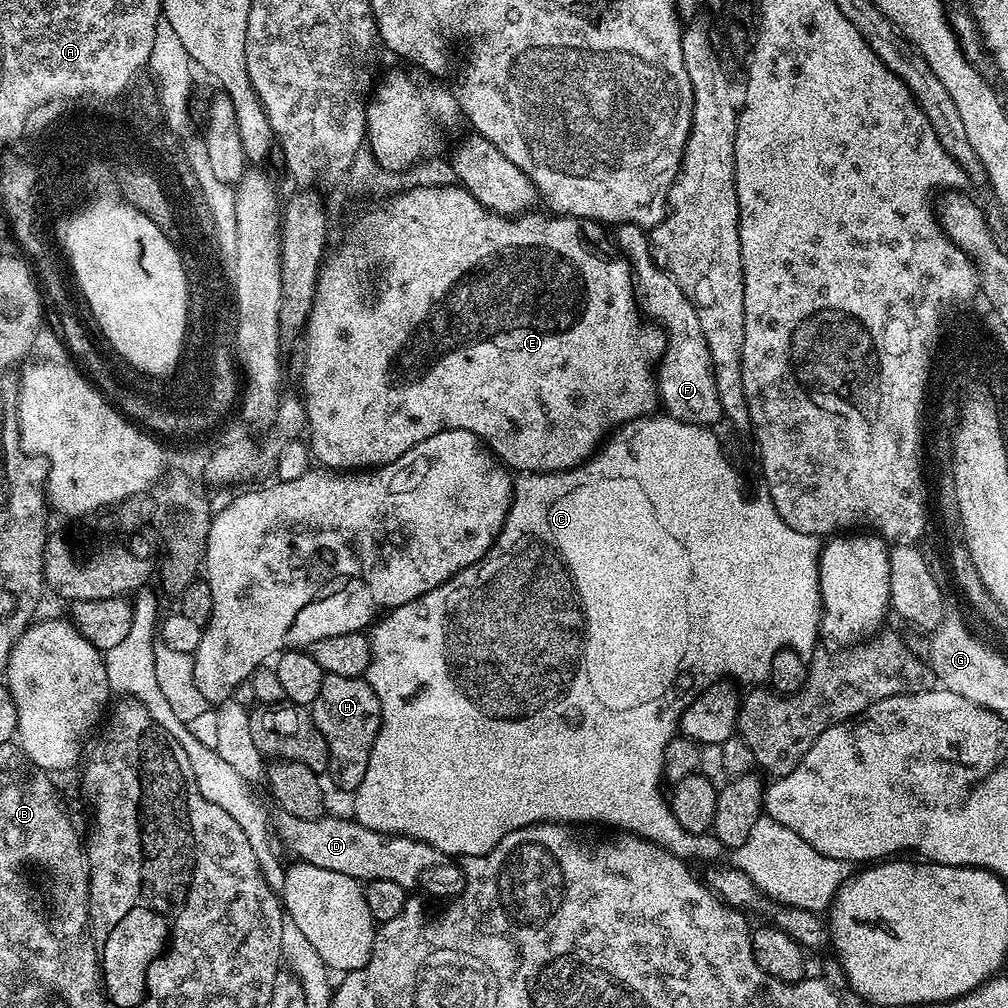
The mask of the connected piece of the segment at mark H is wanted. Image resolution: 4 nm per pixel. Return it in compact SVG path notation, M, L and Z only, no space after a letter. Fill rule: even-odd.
M325 675L318 698L310 705L310 715L316 729L328 743L327 775L340 788L354 790L366 774L370 750L380 733L380 703L378 694L368 685L367 679Z

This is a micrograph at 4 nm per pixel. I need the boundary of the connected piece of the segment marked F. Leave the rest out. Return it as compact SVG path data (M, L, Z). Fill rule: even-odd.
M635 224L623 225L619 232L620 244L629 252L627 255L634 269L634 287L639 311L643 315L645 312L652 319L649 321L659 325L666 337L664 353L660 355L658 367L654 372L659 407L678 422L716 426L716 423L724 420L724 411L722 402L718 402L718 388L714 386L710 350L706 350L706 338L702 334L702 326L698 326L698 314L694 314L694 306L690 306L678 282L674 282L674 278L668 275L663 267L655 268L651 255L644 256L645 233Z

